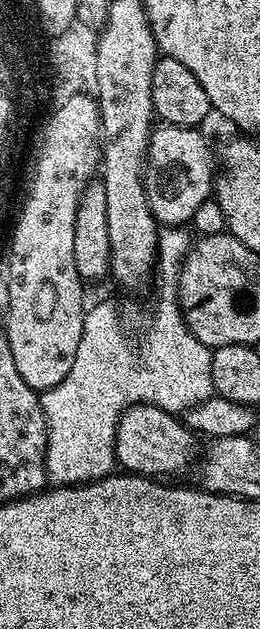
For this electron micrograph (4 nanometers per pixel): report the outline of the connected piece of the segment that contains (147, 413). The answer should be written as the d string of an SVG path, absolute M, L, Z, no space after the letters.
M133 405L122 413L118 424L118 438L114 444L117 464L127 473L151 479L165 478L165 473L178 473L195 460L196 433L187 429L175 414L160 405Z

